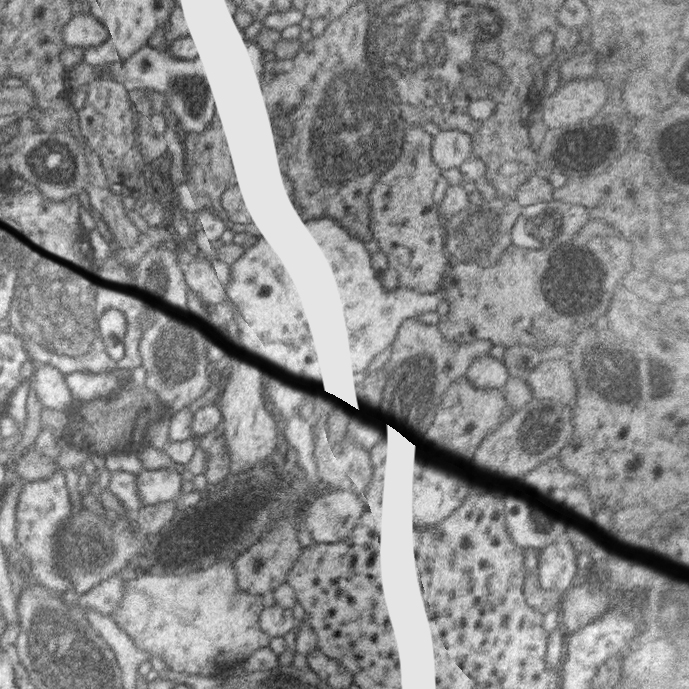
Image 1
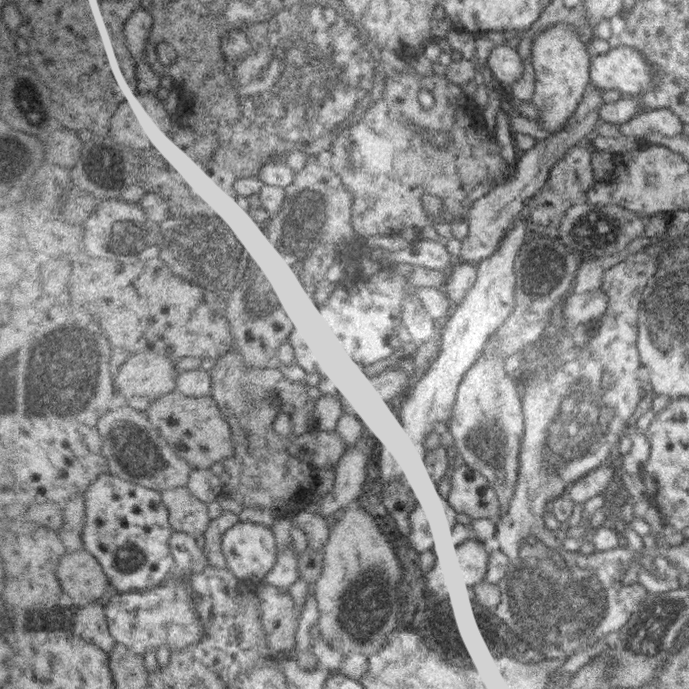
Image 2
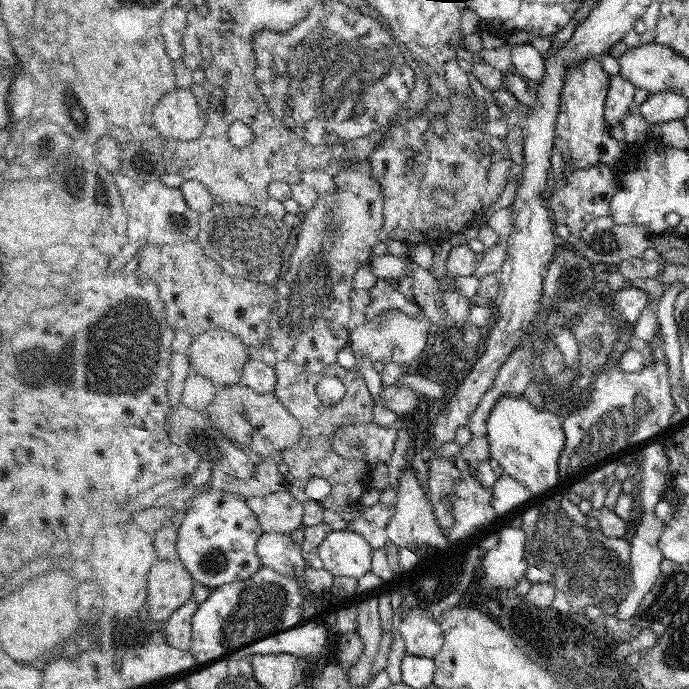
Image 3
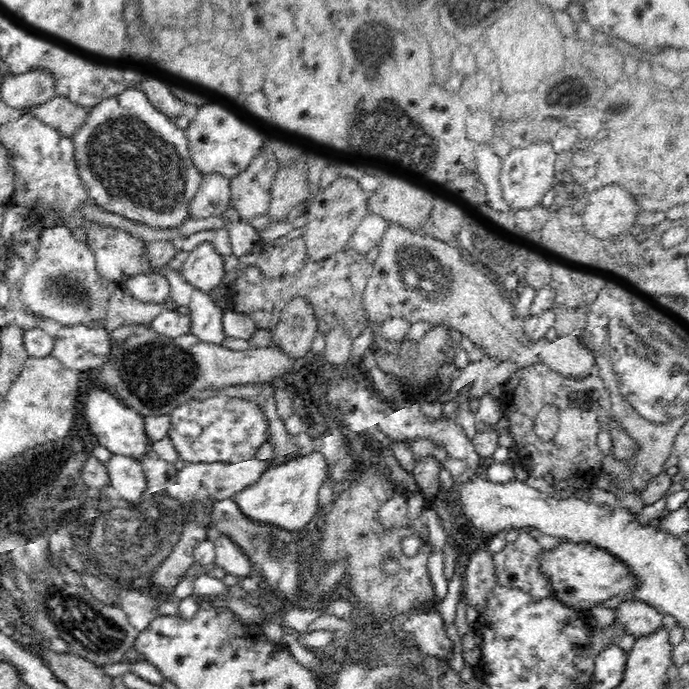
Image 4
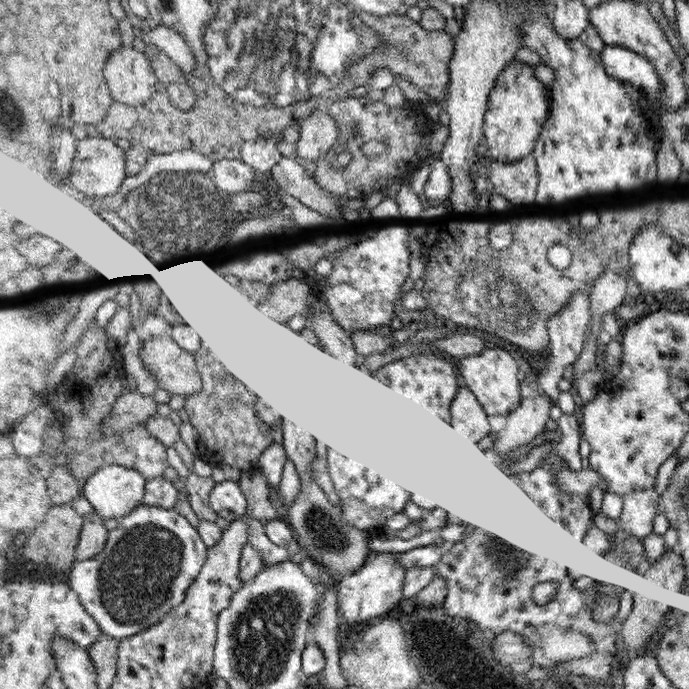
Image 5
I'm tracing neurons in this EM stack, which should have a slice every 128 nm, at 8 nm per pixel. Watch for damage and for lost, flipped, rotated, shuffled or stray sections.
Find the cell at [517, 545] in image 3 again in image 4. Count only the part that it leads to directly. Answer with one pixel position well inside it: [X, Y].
[127, 483]

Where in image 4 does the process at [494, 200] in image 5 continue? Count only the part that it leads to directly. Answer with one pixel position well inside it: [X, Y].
[479, 580]

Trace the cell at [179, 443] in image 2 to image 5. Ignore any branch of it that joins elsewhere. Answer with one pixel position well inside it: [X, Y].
[178, 372]

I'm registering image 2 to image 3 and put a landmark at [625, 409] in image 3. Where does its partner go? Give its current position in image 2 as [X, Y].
[591, 400]

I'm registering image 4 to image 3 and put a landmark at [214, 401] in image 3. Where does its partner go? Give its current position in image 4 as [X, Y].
[352, 174]

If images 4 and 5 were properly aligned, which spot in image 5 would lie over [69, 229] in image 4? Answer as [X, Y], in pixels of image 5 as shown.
[207, 638]

